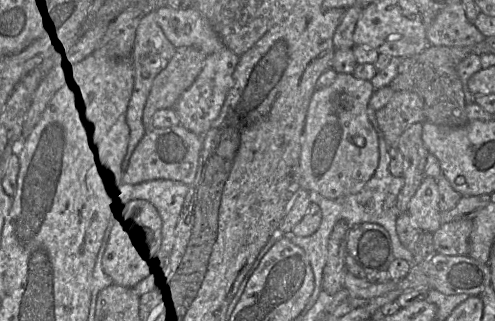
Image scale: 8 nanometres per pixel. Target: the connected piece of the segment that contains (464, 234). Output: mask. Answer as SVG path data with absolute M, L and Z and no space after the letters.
M464 219L442 224L433 233L435 253L445 256L468 256L472 219Z

